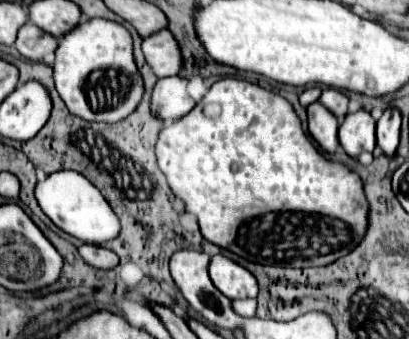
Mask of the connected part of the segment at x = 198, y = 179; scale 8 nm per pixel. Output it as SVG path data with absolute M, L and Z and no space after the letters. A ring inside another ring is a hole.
M229 77L217 81L207 91L203 101L195 105L195 109L191 113L187 113L183 119L179 119L171 125L165 125L161 129L155 149L157 149L159 169L165 173L175 197L185 201L189 213L197 215L203 237L207 241L223 247L223 249L229 249L235 255L245 257L247 261L261 263L261 265L277 265L277 267L297 267L297 269L323 267L327 263L333 263L333 261L345 257L349 251L353 251L353 247L357 247L357 243L361 243L361 237L365 237L365 231L367 231L367 225L369 225L369 207L367 207L361 177L355 171L351 171L347 165L325 159L325 155L321 155L315 149L315 145L307 139L307 135L303 133L301 121L299 121L297 113L293 111L291 103L287 99L283 99L281 95L275 95L275 93L271 93L271 91L259 87L259 85L239 81L239 79L229 79ZM205 103L211 105L211 113L203 111Z

